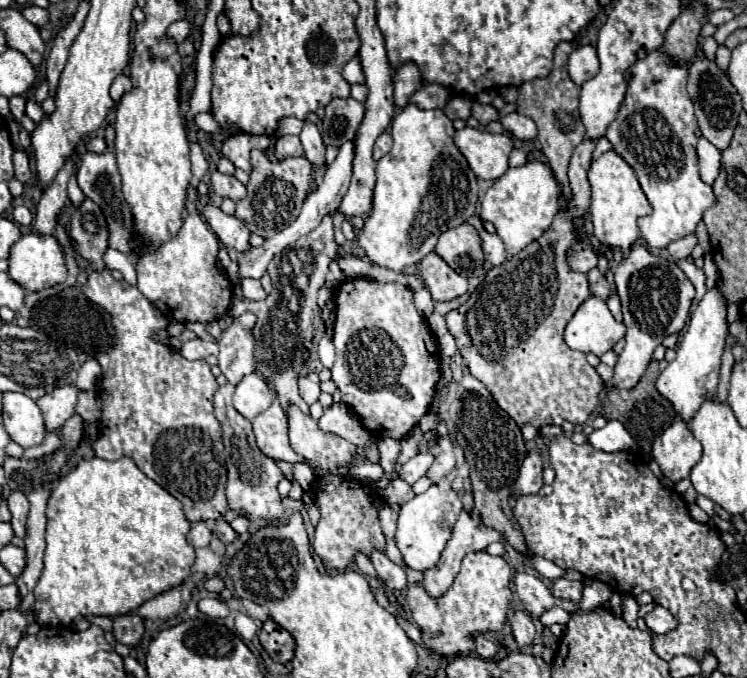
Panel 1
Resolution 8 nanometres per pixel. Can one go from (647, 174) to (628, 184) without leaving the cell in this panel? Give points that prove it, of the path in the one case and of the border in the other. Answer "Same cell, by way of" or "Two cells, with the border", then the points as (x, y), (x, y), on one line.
Two cells, with the border (614, 149), (636, 172), (638, 181), (650, 205), (652, 205), (652, 214), (641, 216), (637, 220), (641, 239)

